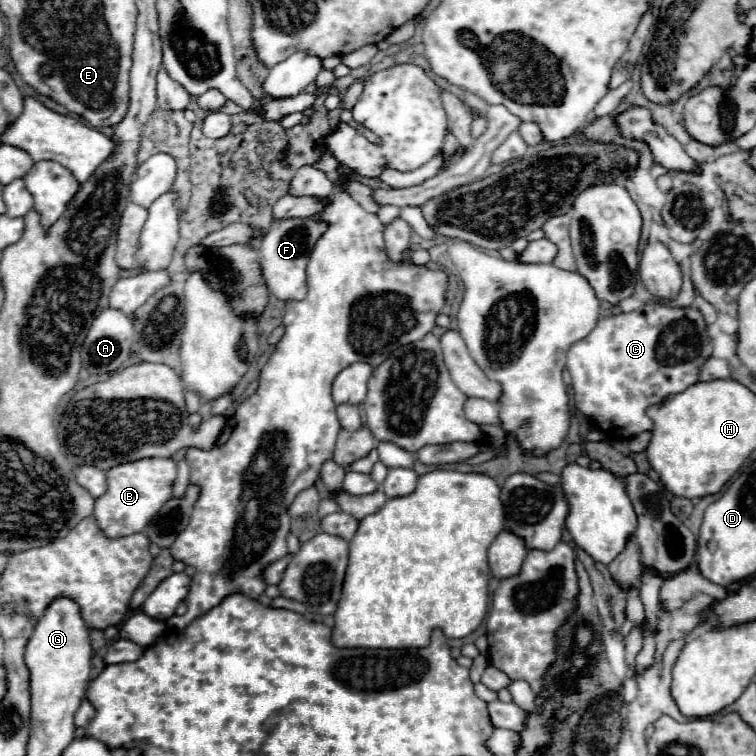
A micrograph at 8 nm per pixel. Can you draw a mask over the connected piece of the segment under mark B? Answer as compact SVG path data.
M143 458L135 464L119 464L107 472L109 488L95 502L93 516L107 536L129 536L131 532L143 532L159 508L171 498L171 488L177 476L177 464L171 458Z

